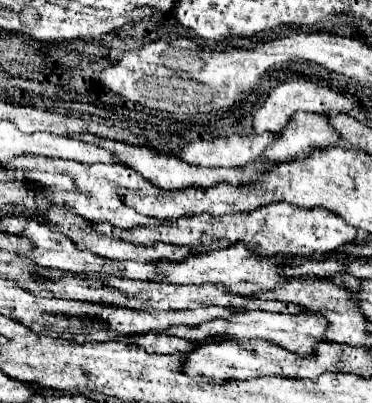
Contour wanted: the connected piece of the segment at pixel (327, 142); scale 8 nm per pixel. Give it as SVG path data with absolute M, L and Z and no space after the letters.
M297 114L297 118L277 134L277 142L269 146L267 158L277 162L307 158L313 150L339 146L341 140L341 134L331 126L329 118L321 114Z

